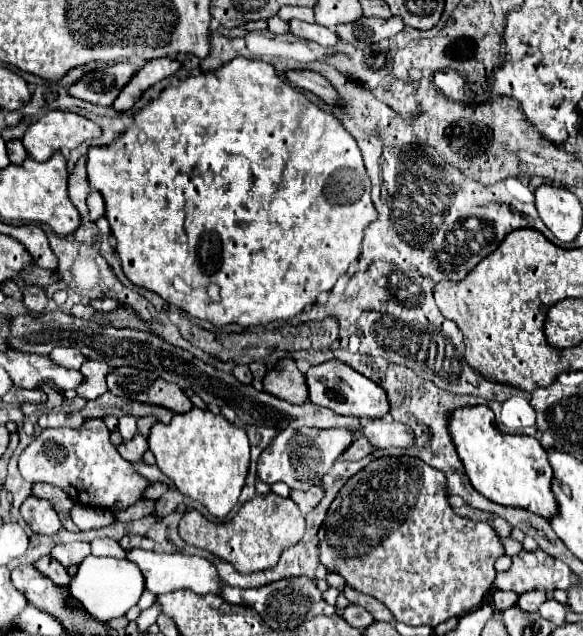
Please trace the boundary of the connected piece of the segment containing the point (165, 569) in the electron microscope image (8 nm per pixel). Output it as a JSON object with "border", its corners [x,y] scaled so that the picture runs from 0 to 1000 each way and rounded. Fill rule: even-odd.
{"border":[[[221,865],[218,881],[232,884],[249,909],[249,925],[259,928],[262,934],[286,934],[307,925],[328,925],[338,934],[369,934],[376,937],[379,912],[369,899],[369,893],[358,887],[358,881],[345,874],[321,874],[321,871],[273,871],[273,868],[256,868],[256,865]]]}

